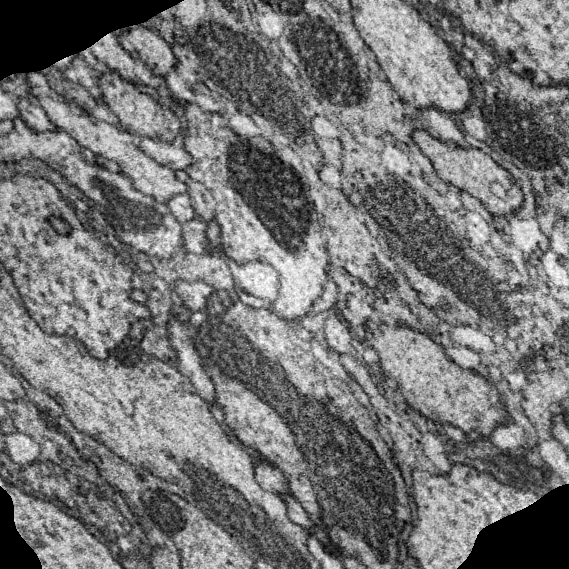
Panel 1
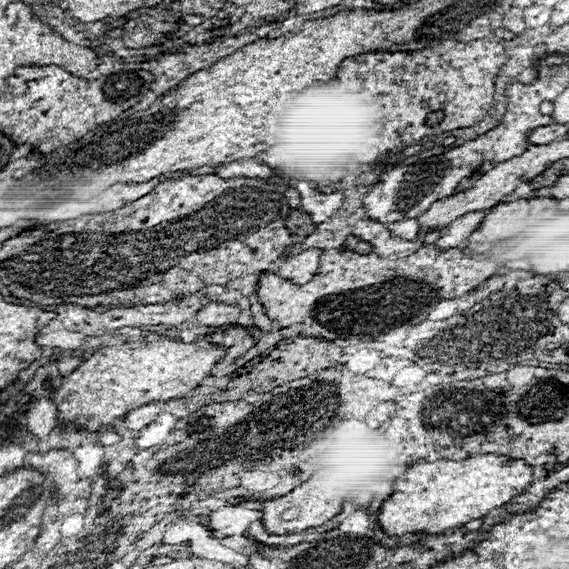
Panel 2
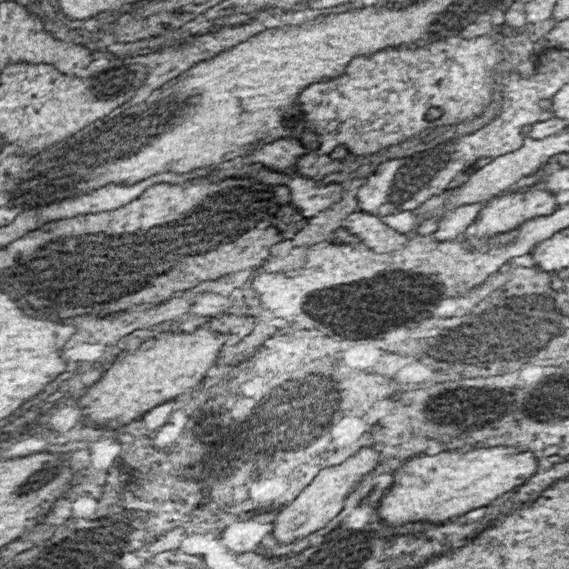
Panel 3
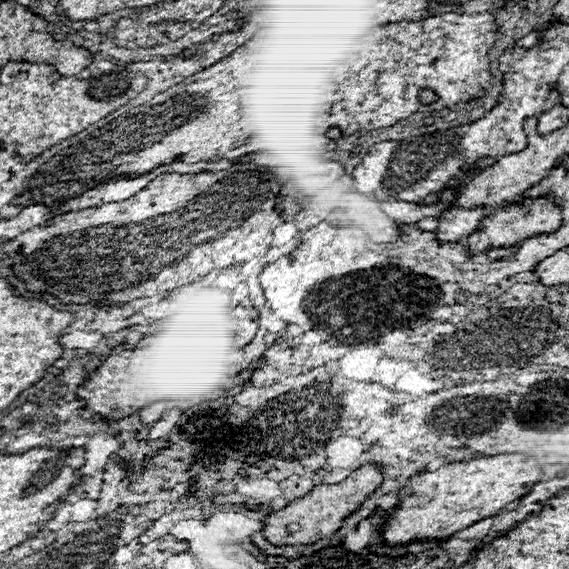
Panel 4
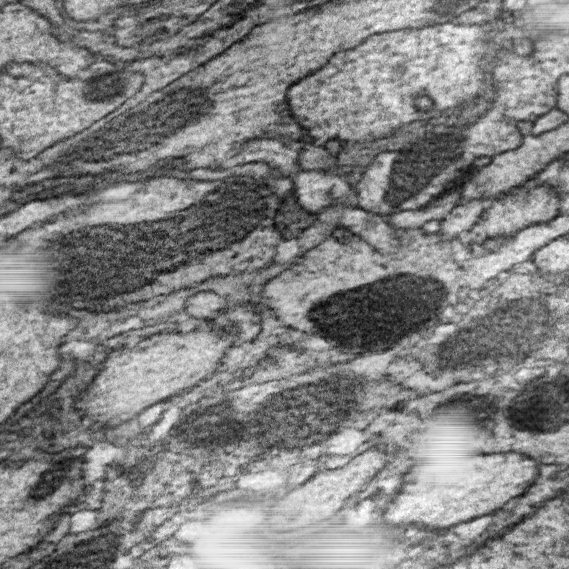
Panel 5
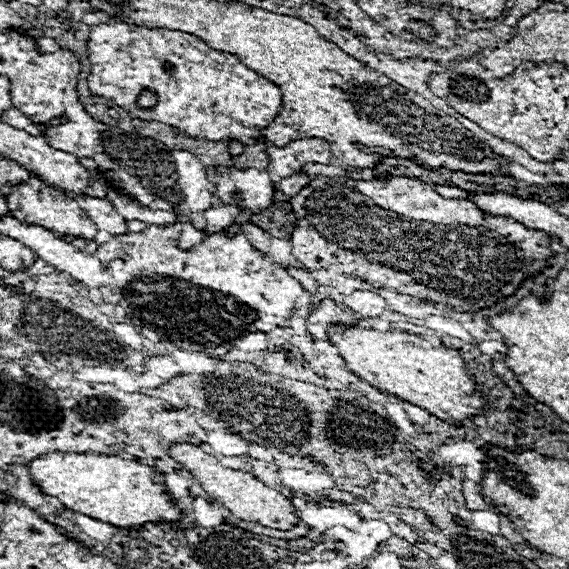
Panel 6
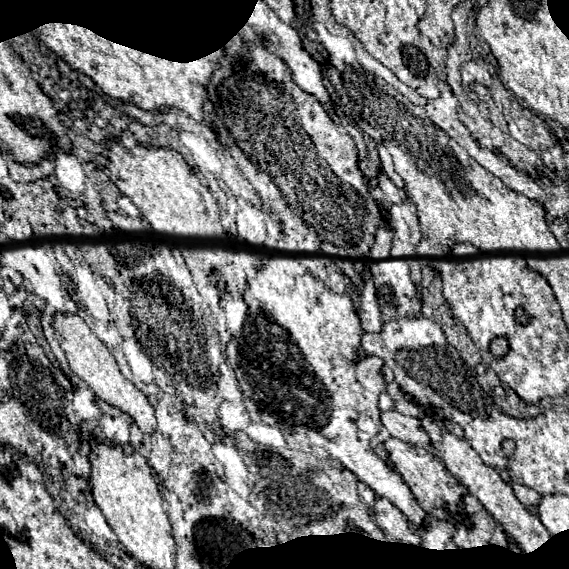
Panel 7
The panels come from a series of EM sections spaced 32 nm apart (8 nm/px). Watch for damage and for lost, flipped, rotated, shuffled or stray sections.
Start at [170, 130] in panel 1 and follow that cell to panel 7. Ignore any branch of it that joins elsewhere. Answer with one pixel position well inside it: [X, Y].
[435, 491]

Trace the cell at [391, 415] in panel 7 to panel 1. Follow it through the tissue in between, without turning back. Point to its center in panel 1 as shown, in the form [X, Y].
[167, 152]

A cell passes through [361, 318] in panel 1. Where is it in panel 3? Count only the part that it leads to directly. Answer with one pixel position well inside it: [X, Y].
[236, 325]

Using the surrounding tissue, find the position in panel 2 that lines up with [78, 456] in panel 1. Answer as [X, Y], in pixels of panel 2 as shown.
[216, 35]

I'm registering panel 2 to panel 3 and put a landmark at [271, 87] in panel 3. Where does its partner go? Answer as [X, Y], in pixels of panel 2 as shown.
[266, 93]

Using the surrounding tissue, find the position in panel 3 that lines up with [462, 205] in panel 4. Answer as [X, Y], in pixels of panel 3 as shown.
[461, 201]

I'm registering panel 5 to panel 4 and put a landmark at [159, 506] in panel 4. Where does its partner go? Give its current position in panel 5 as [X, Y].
[160, 511]

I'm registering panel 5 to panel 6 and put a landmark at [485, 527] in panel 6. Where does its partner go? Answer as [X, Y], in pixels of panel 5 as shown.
[83, 527]

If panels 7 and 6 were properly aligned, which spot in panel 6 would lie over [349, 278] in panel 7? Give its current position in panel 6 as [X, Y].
[261, 227]

